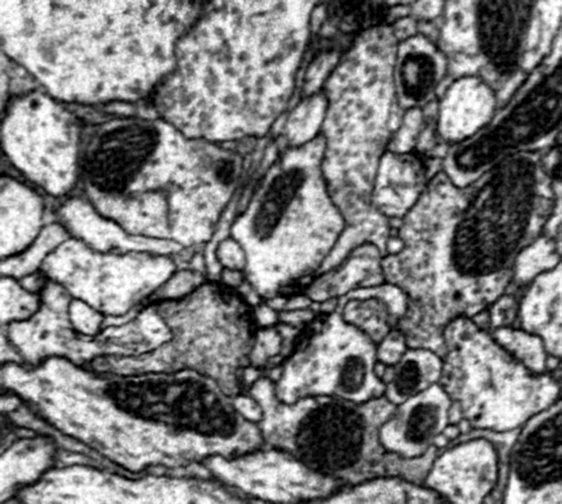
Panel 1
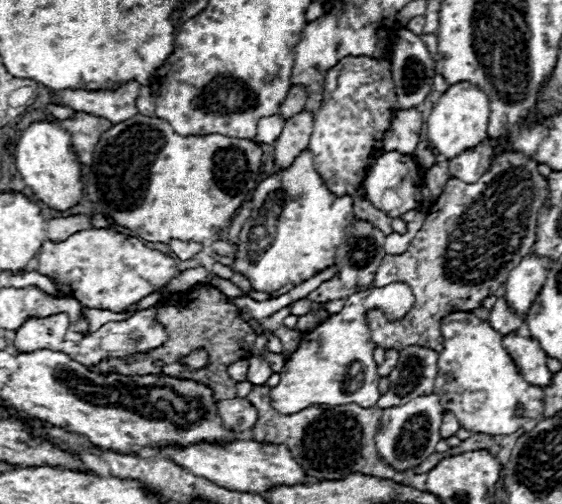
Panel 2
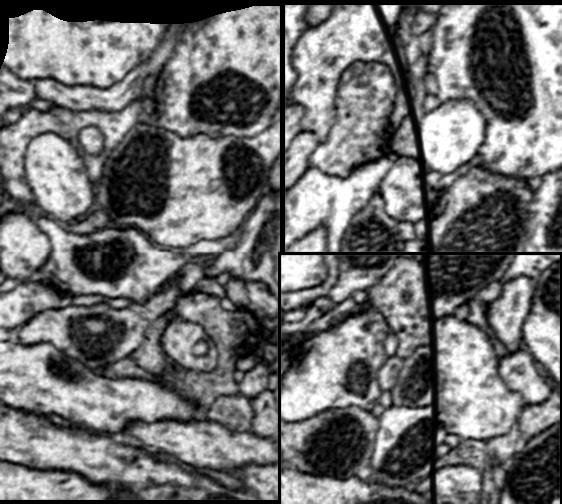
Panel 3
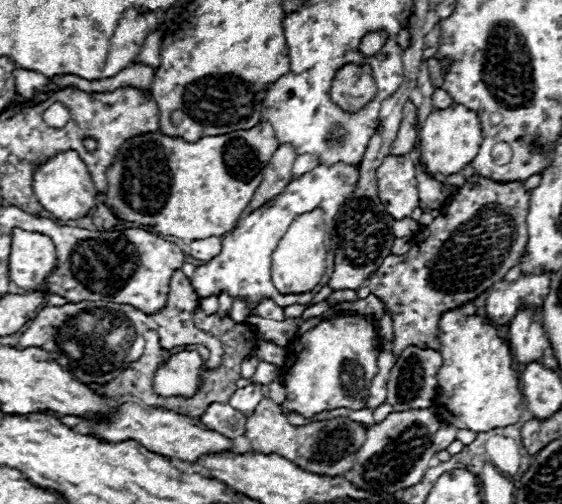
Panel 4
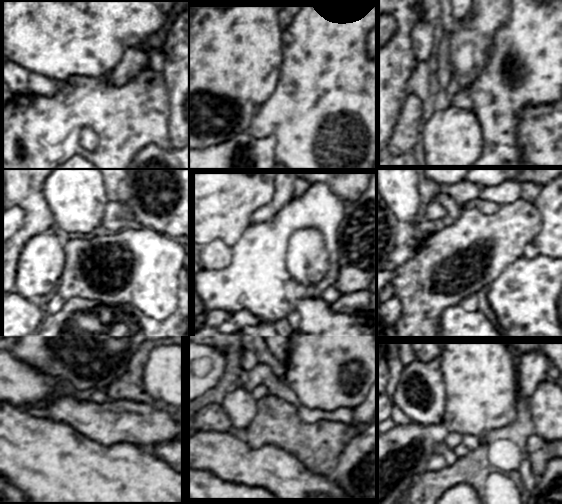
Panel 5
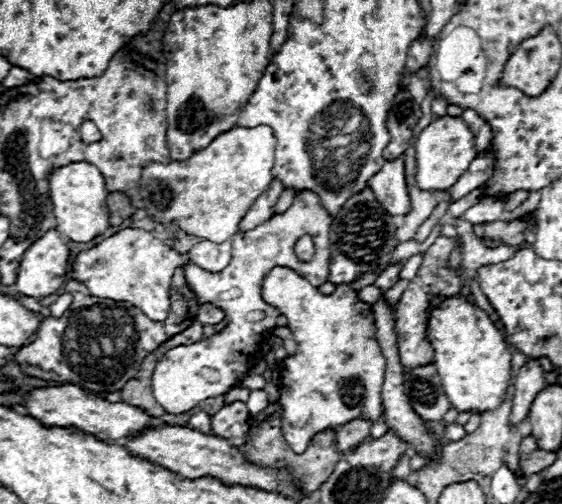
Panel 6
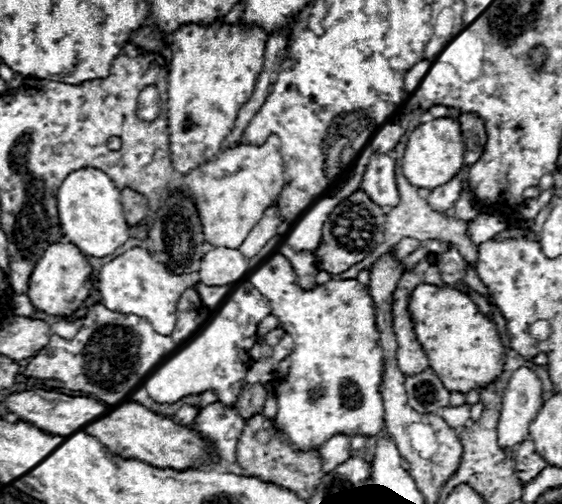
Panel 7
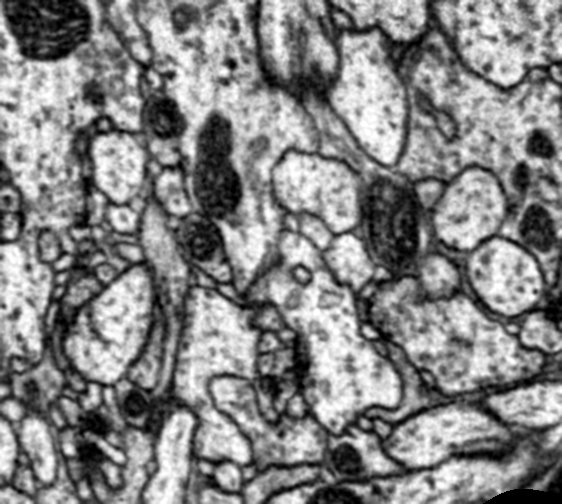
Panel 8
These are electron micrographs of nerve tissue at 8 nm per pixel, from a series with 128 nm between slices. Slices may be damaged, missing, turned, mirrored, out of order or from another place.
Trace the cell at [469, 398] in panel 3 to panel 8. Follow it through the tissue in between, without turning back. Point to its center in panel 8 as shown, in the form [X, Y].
[110, 331]

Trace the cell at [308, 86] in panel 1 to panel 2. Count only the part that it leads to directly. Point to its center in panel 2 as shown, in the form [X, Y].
[295, 103]

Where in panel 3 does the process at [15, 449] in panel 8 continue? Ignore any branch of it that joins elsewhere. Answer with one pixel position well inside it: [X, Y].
[520, 376]

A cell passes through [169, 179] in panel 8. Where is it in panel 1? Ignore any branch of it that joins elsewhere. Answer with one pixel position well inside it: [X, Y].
[405, 173]

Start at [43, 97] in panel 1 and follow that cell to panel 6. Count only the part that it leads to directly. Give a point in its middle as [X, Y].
[79, 194]

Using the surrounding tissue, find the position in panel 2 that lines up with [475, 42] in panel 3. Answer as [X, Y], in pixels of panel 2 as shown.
[479, 36]

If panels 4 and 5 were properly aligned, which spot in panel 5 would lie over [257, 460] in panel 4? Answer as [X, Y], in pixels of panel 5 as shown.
[259, 453]

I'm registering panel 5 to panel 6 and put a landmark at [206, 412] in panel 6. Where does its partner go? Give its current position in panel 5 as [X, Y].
[208, 405]

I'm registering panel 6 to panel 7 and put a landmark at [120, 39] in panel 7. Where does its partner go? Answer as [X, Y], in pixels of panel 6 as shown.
[117, 36]

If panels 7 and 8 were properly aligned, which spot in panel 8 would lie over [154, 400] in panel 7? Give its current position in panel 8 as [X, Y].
[398, 409]

